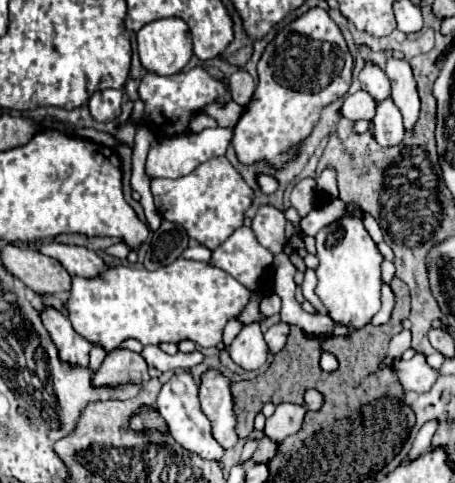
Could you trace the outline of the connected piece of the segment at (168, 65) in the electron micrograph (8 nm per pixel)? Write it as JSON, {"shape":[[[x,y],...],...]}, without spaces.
{"shape":[[[181,18],[149,22],[137,32],[137,50],[145,70],[159,76],[177,74],[193,56],[189,26]]]}

